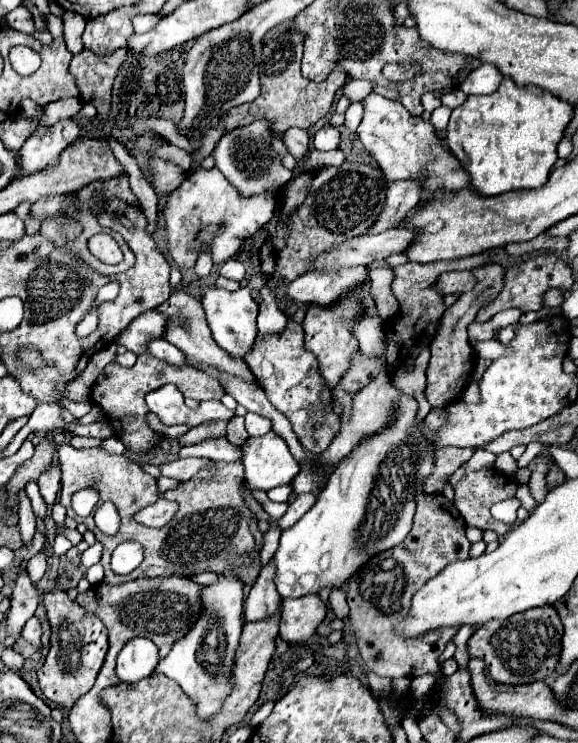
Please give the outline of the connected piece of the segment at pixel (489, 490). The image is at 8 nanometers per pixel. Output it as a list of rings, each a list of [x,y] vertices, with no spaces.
[[[486,468],[486,474],[456,474],[452,480],[450,480],[454,492],[456,492],[456,498],[454,498],[454,504],[456,508],[460,510],[460,514],[464,516],[466,524],[468,526],[476,526],[480,530],[494,530],[498,532],[500,536],[504,536],[508,532],[508,524],[492,518],[490,514],[490,508],[492,504],[500,502],[500,500],[506,500],[506,498],[514,498],[516,490],[518,490],[518,482],[514,482],[510,476],[502,474],[500,470],[490,470]]]

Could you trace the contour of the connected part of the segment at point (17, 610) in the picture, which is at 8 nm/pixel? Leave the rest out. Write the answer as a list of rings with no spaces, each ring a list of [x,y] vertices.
[[[22,568],[16,580],[16,586],[14,586],[14,594],[10,598],[12,606],[8,612],[8,634],[22,630],[26,620],[34,616],[40,596],[42,596],[42,590],[38,590],[38,586],[30,582],[26,570]]]

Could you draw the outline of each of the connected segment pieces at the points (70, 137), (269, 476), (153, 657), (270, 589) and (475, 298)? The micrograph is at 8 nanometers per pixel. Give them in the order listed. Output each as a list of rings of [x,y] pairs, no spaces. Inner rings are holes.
[[[60,120],[44,136],[30,136],[18,154],[18,176],[16,180],[34,174],[38,170],[54,168],[60,162],[60,152],[72,144],[80,134],[80,126],[72,120]]]
[[[276,432],[248,438],[242,446],[242,464],[250,488],[264,492],[290,484],[300,472],[300,464],[292,458],[286,442]]]
[[[132,638],[124,644],[122,652],[118,654],[116,674],[122,682],[138,682],[152,674],[158,664],[158,648],[152,640],[146,638]]]
[[[270,558],[270,562],[266,566],[262,566],[260,576],[254,582],[254,586],[252,586],[252,590],[250,590],[250,594],[248,594],[246,602],[244,602],[244,618],[246,618],[246,622],[268,618],[280,606],[282,598],[276,592],[274,574],[276,574],[276,564],[274,564],[274,558]]]
[[[502,264],[500,266],[482,266],[482,268],[476,268],[472,272],[478,278],[476,288],[472,292],[462,294],[450,308],[446,308],[446,312],[442,314],[442,320],[440,320],[438,334],[434,336],[434,340],[430,344],[432,358],[430,358],[430,364],[428,364],[426,394],[428,394],[428,402],[432,404],[432,408],[444,408],[450,402],[462,398],[460,392],[466,388],[468,378],[470,378],[472,368],[474,368],[474,362],[476,362],[476,354],[474,354],[474,348],[468,340],[466,328],[468,328],[470,322],[474,322],[480,306],[484,302],[492,300],[500,292],[500,286],[502,286],[502,274],[504,274]],[[456,388],[458,388],[458,394],[456,394]]]

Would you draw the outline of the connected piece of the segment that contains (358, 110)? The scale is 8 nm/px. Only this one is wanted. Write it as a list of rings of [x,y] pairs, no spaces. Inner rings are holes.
[[[352,102],[350,108],[346,110],[346,122],[344,122],[344,126],[350,132],[356,132],[356,128],[362,122],[362,118],[364,118],[364,106],[362,106],[362,102]]]

